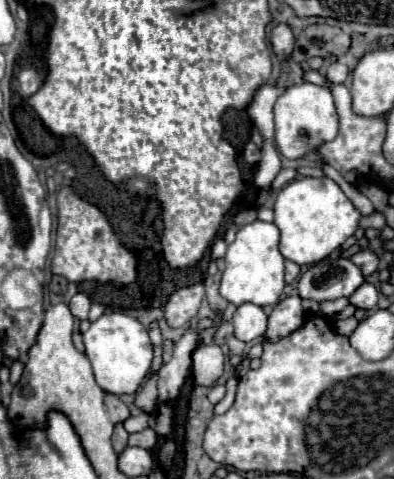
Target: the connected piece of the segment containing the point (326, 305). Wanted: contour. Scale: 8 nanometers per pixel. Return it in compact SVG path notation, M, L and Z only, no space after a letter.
M346 297L336 299L335 301L324 301L320 303L320 311L327 315L336 314L347 305L349 305L349 299Z

